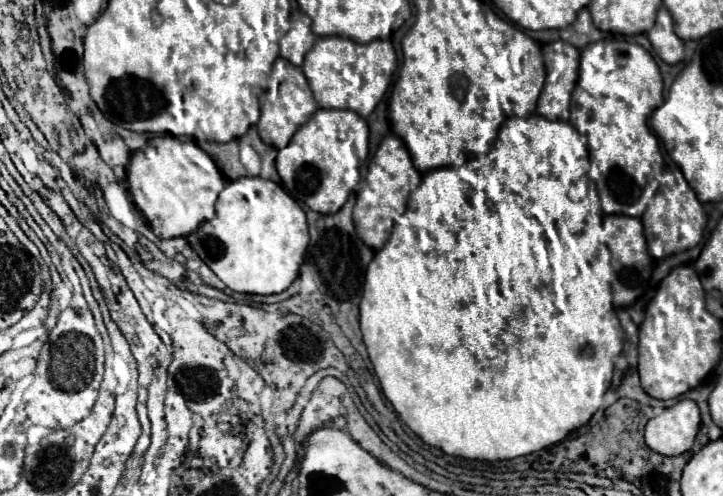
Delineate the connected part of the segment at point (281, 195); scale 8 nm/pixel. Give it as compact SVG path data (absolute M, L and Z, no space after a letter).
M240 177L218 195L216 215L198 227L200 243L192 246L200 259L236 293L282 293L298 277L310 241L306 213L274 181Z

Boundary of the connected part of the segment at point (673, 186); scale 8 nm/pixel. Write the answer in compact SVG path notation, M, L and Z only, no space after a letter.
M670 169L666 173L668 175L664 175L664 179L660 181L660 189L658 189L656 197L650 201L646 213L642 215L648 250L656 259L696 247L700 243L704 227L706 227L706 213L696 197L696 193L688 187L682 171Z

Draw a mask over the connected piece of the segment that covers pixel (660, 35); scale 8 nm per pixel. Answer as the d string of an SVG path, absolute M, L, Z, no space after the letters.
M660 7L656 25L648 31L648 39L652 43L654 53L664 63L674 65L684 59L684 45L682 45L682 39L678 39L678 35L674 33L674 23L672 23L668 9Z

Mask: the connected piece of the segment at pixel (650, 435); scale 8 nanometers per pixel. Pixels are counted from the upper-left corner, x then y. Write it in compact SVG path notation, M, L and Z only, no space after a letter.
M680 399L676 405L664 409L662 415L652 417L646 425L646 445L668 457L686 453L700 429L700 409L692 399Z

